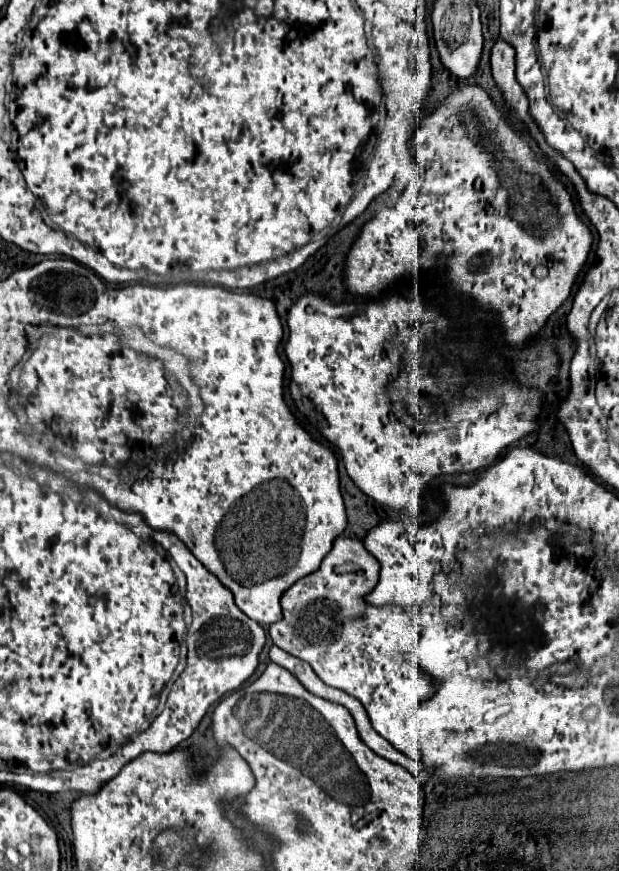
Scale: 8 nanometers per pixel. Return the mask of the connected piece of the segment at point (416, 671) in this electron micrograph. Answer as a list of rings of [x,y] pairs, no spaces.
[[[339,537],[333,549],[323,559],[321,567],[315,573],[299,579],[281,597],[283,619],[269,627],[269,635],[277,647],[285,649],[293,657],[307,661],[323,683],[359,699],[371,719],[373,729],[381,737],[385,737],[395,749],[401,749],[401,753],[407,753],[413,759],[421,759],[421,751],[415,745],[403,741],[399,733],[391,733],[391,719],[395,719],[401,705],[419,707],[423,701],[431,699],[437,681],[433,681],[433,677],[429,677],[421,669],[419,661],[411,655],[411,649],[419,639],[419,627],[413,621],[415,609],[403,609],[399,605],[373,607],[365,603],[365,595],[371,593],[373,587],[377,585],[377,575],[379,575],[379,561],[371,553],[367,553],[363,541]]]

